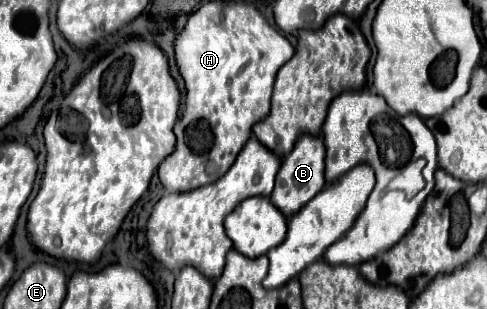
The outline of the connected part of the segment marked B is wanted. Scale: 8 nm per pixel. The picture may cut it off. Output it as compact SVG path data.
M302 134L296 140L292 152L282 158L280 170L276 174L276 186L274 186L272 194L270 194L270 200L286 216L292 216L298 208L302 208L314 194L318 194L326 186L324 156L326 156L326 148L324 148L322 136L318 136L318 134Z

